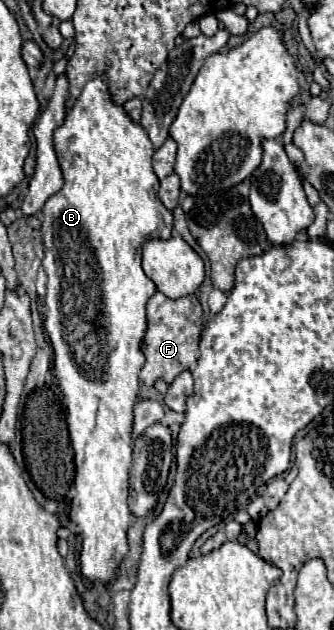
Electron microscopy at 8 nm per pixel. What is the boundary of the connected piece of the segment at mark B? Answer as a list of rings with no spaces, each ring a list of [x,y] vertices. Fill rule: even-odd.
[[[105,77],[87,81],[81,97],[67,111],[65,123],[55,131],[55,151],[65,185],[43,207],[43,243],[47,273],[45,331],[55,351],[55,377],[63,391],[67,429],[75,453],[75,481],[69,517],[77,523],[83,539],[79,569],[89,581],[111,583],[115,571],[129,551],[127,529],[131,513],[127,507],[129,467],[133,451],[133,405],[139,391],[139,371],[145,363],[143,345],[147,331],[145,305],[157,291],[141,269],[141,247],[147,239],[169,239],[173,213],[157,197],[159,179],[151,167],[153,145],[139,123],[133,123],[123,107],[113,105]]]

